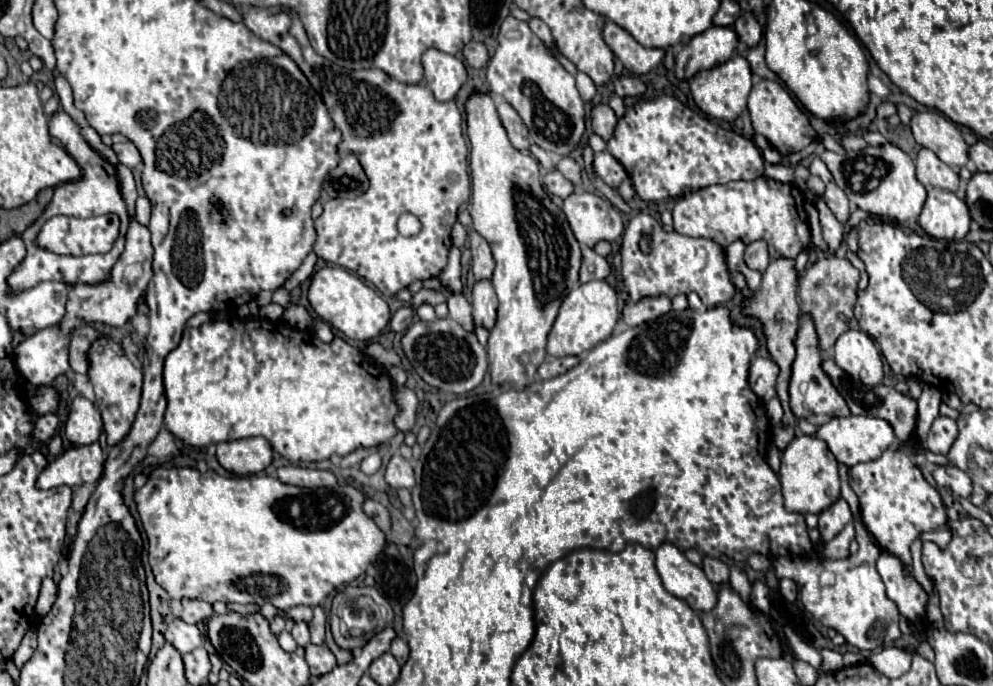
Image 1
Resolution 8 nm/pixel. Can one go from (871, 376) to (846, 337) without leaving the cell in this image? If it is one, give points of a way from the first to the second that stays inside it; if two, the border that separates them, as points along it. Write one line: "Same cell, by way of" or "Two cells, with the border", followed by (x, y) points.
Same cell, by way of (868, 361), (846, 347)

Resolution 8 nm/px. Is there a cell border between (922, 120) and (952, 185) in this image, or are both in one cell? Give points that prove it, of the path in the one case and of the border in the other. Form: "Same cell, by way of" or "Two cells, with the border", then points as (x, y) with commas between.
Two cells, with the border (922, 147), (932, 150), (943, 162), (945, 162), (945, 164), (948, 164), (949, 166), (951, 166), (951, 168), (958, 170)

